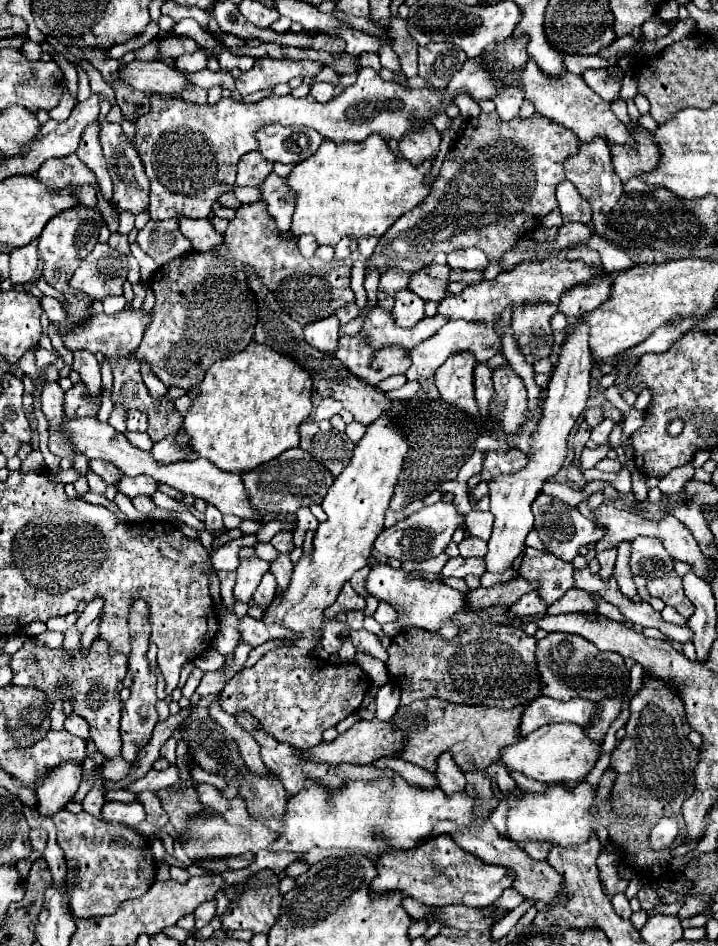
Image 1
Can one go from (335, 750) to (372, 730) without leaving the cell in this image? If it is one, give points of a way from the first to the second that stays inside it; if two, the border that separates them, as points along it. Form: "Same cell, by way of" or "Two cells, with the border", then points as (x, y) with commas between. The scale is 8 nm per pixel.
Same cell, by way of (353, 741)

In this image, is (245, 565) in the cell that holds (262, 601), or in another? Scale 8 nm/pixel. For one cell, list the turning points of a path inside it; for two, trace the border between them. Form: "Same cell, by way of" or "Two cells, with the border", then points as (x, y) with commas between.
Two cells, with the border (251, 603), (252, 597), (254, 596), (254, 593), (256, 592), (256, 589), (258, 588), (258, 585), (260, 584), (262, 577), (267, 572), (269, 572)

